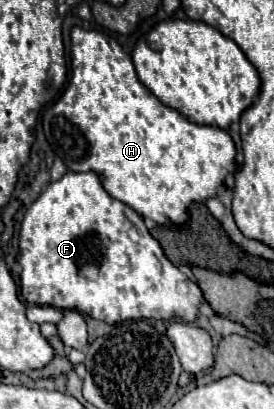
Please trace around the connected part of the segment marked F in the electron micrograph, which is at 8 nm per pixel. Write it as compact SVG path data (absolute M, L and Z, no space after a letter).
M67 172L61 180L51 182L47 186L47 190L41 192L41 196L31 204L31 208L25 212L25 218L21 222L21 232L19 232L19 266L21 266L21 294L29 304L47 304L47 306L61 308L61 310L77 310L95 320L103 320L107 324L119 324L125 320L173 320L173 318L185 320L185 322L195 322L199 308L205 302L199 286L167 260L163 248L151 238L151 234L147 230L143 230L141 218L127 204L123 204L121 200L107 194L107 190L103 188L103 184L95 172L85 172L85 174Z

